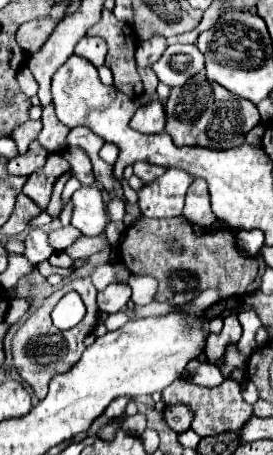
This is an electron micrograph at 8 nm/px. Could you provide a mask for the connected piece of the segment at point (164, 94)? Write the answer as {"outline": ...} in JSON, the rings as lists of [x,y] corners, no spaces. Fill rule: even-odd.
{"outline":[[[186,44],[168,46],[162,58],[152,66],[152,70],[160,80],[156,89],[157,95],[161,99],[167,99],[171,88],[182,86],[202,68],[204,68],[204,56],[198,52],[196,46],[186,46]]]}

